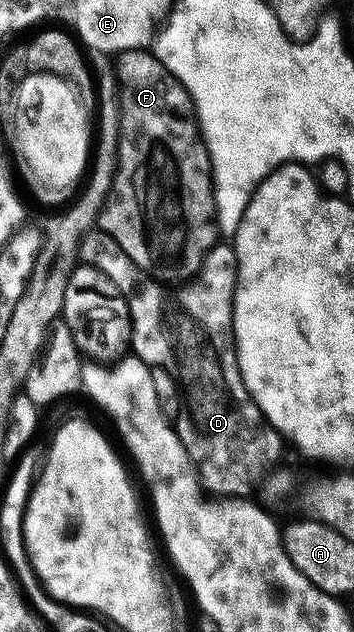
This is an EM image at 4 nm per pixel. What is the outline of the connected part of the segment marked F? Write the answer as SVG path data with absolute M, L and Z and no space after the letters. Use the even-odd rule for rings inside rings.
M146 49L121 52L116 59L116 78L118 80L118 104L122 110L122 124L118 134L118 168L114 174L112 189L98 215L97 226L104 233L108 233L108 237L112 237L112 241L116 241L116 245L120 245L120 249L124 249L124 253L128 253L134 266L142 270L147 276L158 281L167 281L166 279L189 281L202 270L202 263L220 239L218 218L214 208L214 174L210 168L210 154L206 148L206 142L202 140L202 131L198 127L198 117L194 114L194 102L190 99L190 95L184 89L182 82L176 77L172 77L172 73L168 73L164 64Z

